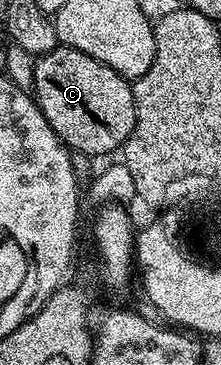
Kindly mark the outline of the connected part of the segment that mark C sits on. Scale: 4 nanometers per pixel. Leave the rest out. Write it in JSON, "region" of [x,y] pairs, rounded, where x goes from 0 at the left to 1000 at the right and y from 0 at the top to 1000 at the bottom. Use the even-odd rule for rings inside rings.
{"region":[[[258,123],[226,145],[176,153],[154,170],[154,222],[140,258],[208,321],[226,353],[271,378],[276,392],[330,416],[367,414],[380,425],[489,425],[502,414],[538,416],[588,375],[615,329],[597,227],[557,216],[498,178],[389,156],[353,134]]]}

